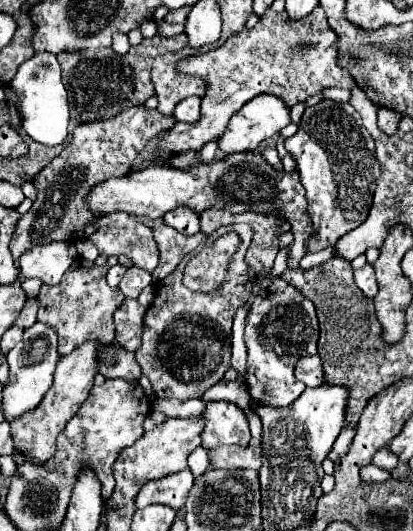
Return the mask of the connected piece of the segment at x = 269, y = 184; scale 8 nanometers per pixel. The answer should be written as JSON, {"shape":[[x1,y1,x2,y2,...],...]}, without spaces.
{"shape":[[240,152,214,160,210,164,192,166,190,170,182,168,144,168,132,172,130,176,112,178,92,188,88,196,88,206,96,212,128,212,136,216,162,218,166,212,178,206,190,206,196,214,202,214,208,208,228,210,232,214,254,210,258,214,278,212,290,224,294,242,288,248,288,268,298,268,298,262,306,254,306,242,312,236,312,222,308,216,304,188,298,180,298,172,278,172,274,170,264,156,256,152]]}

